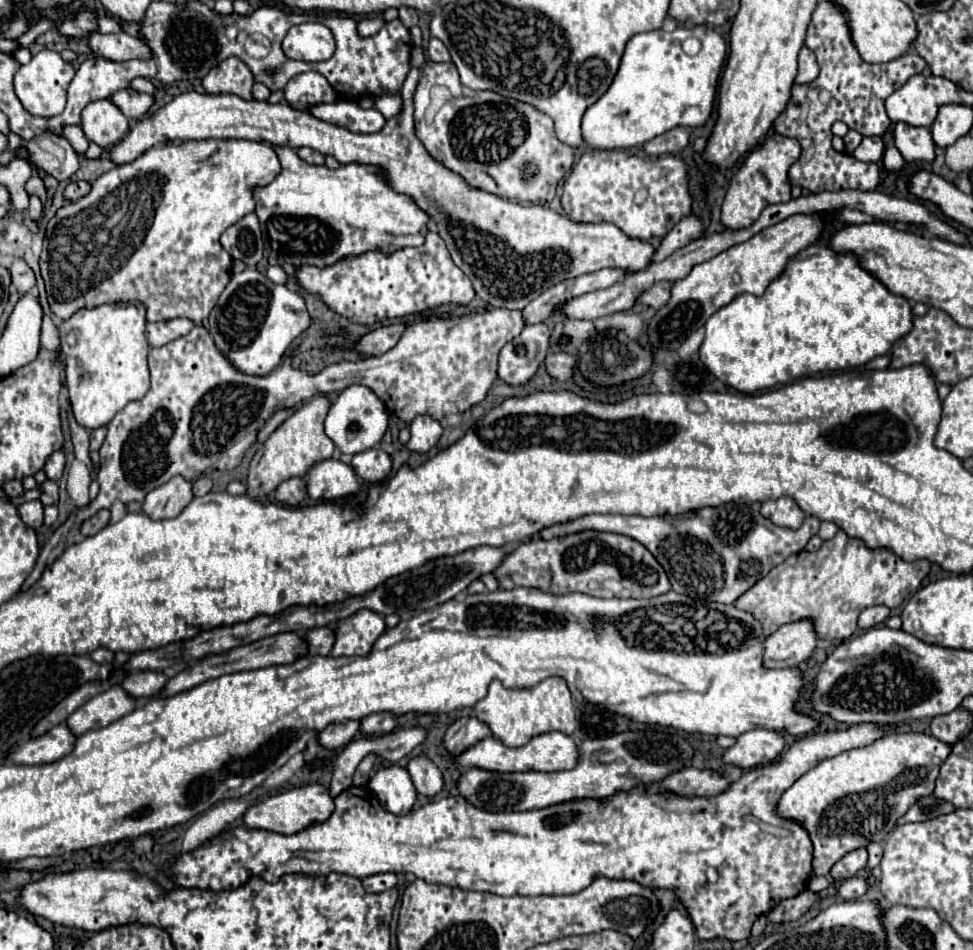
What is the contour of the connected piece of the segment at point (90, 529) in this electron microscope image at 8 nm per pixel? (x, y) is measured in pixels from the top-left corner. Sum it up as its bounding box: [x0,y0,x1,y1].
[82,510,110,536]

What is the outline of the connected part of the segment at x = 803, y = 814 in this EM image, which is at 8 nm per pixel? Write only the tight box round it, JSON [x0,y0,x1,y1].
[778,732,950,876]

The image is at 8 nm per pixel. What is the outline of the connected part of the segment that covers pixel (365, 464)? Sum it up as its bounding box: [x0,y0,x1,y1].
[352,448,392,484]

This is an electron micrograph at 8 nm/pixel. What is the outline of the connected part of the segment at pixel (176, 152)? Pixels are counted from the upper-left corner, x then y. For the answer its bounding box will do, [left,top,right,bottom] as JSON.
[40,140,282,324]

